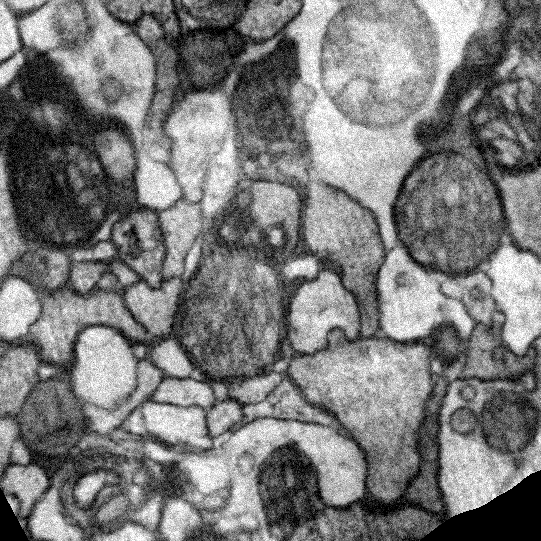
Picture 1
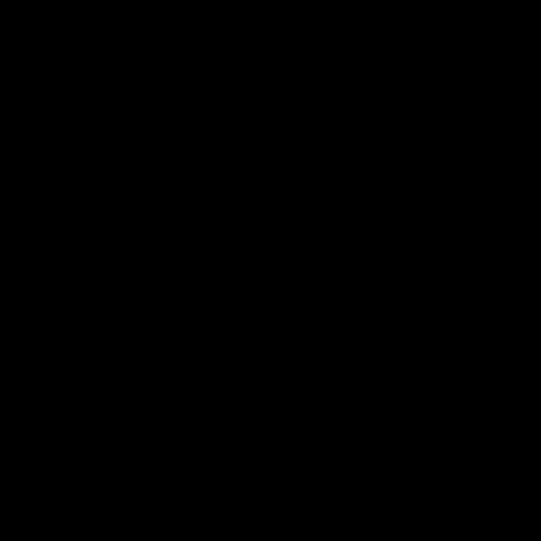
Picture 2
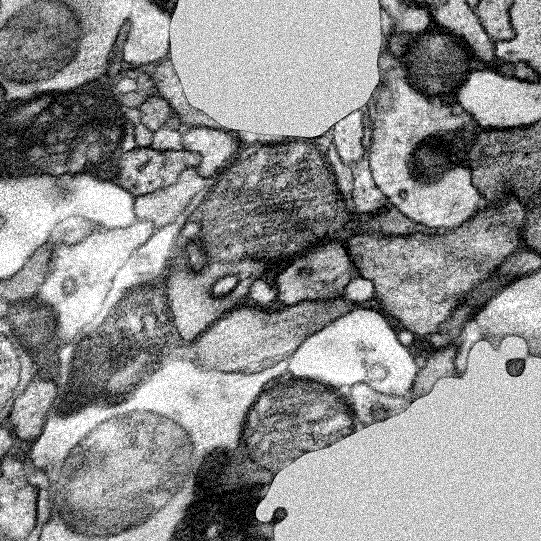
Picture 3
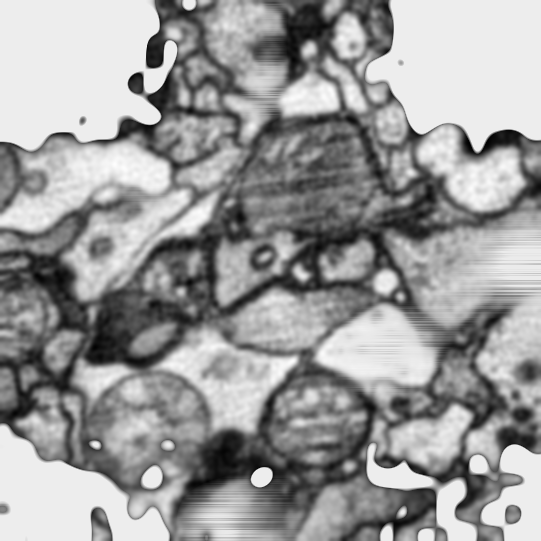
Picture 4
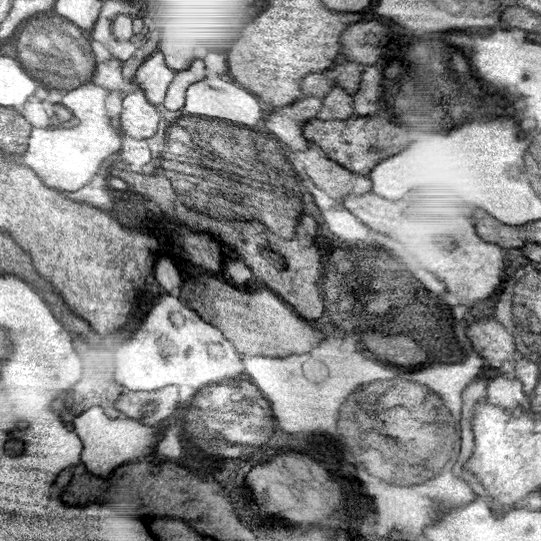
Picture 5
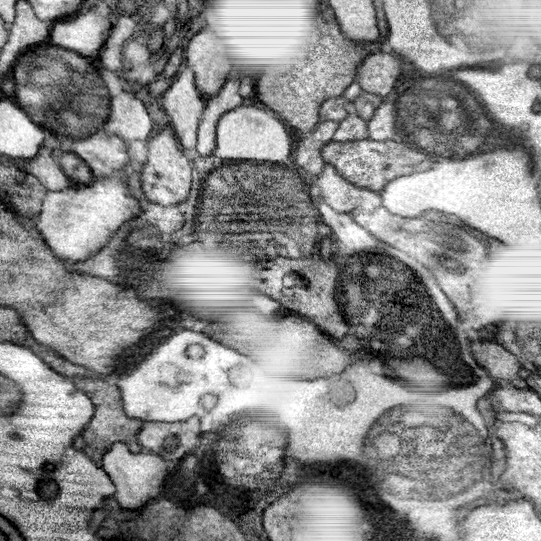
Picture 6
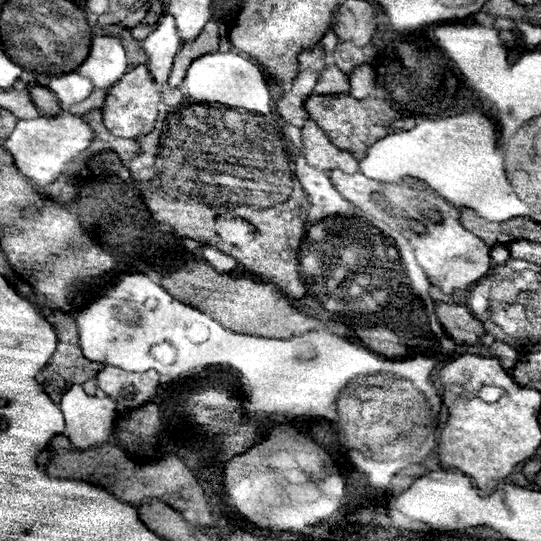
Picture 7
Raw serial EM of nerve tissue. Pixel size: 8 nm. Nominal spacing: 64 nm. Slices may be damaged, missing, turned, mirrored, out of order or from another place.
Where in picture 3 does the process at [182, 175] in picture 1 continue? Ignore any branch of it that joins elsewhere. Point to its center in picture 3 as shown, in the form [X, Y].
[79, 277]

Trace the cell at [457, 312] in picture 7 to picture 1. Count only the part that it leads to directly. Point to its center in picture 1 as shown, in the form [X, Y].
[269, 10]

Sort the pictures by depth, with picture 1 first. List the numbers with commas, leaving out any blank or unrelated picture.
1, 3, 4, 5, 6, 7

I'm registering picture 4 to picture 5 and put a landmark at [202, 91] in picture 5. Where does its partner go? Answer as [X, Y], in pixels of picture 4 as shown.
[323, 86]

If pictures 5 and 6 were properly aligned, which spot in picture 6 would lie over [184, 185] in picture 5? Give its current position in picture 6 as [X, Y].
[217, 246]

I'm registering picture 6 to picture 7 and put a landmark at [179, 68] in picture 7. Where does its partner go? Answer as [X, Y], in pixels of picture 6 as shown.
[207, 126]

